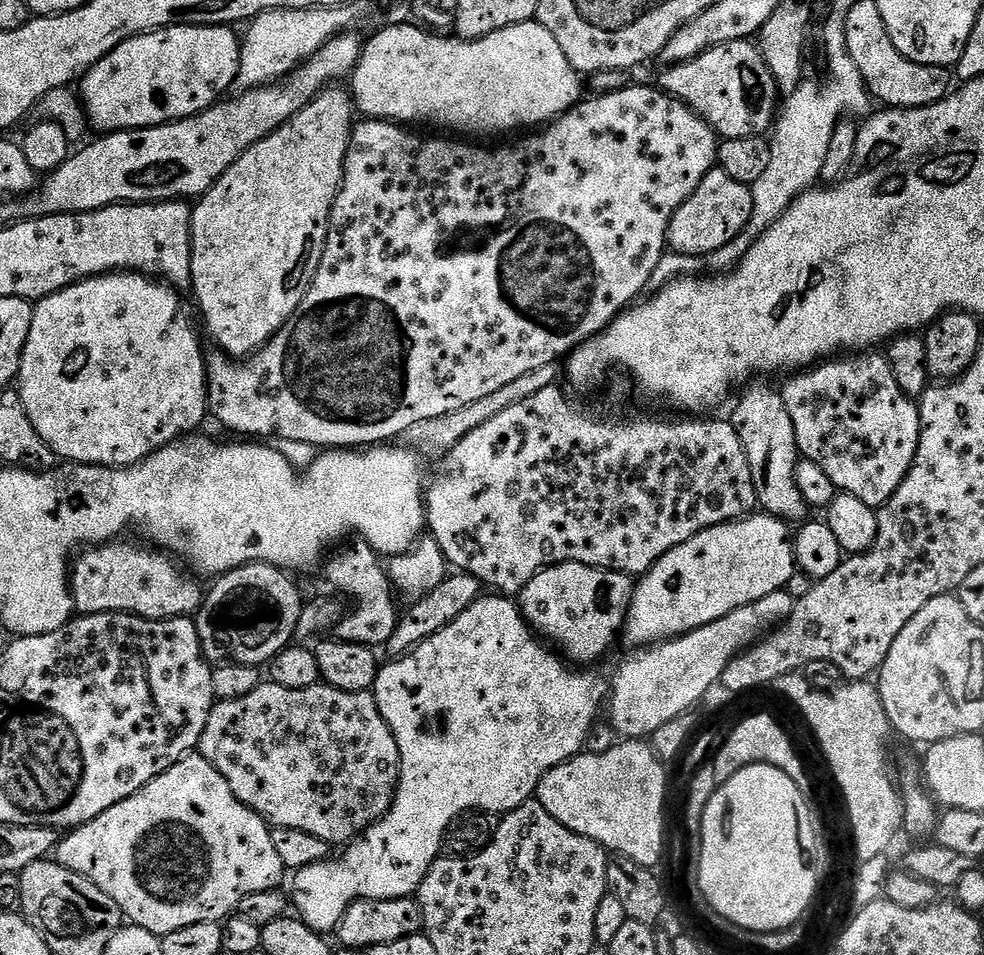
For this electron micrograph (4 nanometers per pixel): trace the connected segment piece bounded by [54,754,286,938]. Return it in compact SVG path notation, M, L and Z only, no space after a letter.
M198 754L183 756L177 764L170 766L170 770L158 774L158 778L154 778L154 782L147 784L138 794L110 806L110 810L106 810L98 818L86 822L80 828L71 829L57 844L54 859L57 864L74 870L78 874L82 874L82 878L94 882L94 886L98 886L98 890L102 890L102 894L110 894L110 898L114 898L114 902L118 902L120 912L124 915L127 923L142 926L142 930L150 930L150 934L161 938L166 934L174 934L174 930L194 926L194 922L227 920L239 909L242 898L246 898L248 892L280 888L283 885L284 875L286 875L282 858L278 858L278 853L274 851L272 828L268 821L262 819L254 810L250 810L250 806L238 802L238 798L234 798L234 790L230 790L230 782L226 782L226 778L222 778L222 774L218 774L218 770L214 770L214 766L210 766L210 762L206 762L206 758L202 758Z

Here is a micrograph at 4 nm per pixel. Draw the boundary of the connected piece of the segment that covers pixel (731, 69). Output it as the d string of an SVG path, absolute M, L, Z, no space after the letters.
M751 39L726 42L722 46L714 46L698 58L688 60L685 64L673 64L663 69L658 87L668 96L688 105L693 112L698 113L710 127L716 131L717 137L750 138L764 136L773 127L778 116L778 89L774 82L774 74L770 74L770 66L762 58L759 47Z

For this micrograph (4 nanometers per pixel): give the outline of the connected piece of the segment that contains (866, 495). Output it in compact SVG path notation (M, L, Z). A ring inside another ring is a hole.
M868 350L863 354L844 354L839 358L829 358L807 370L801 371L799 374L789 375L785 379L789 380L785 382L784 388L782 387L786 411L790 414L790 422L794 422L794 434L796 435L796 446L799 455L803 459L822 466L823 472L830 477L830 482L834 482L836 489L843 495L858 498L861 502L866 502L866 506L877 510L896 493L898 486L902 486L902 482L914 462L914 454L918 454L918 442L920 441L920 410L917 401L909 399L906 394L902 394L902 390L899 389L898 382L895 381L892 373L891 360L888 359L887 355L880 353L879 356L878 353L879 351L876 350Z

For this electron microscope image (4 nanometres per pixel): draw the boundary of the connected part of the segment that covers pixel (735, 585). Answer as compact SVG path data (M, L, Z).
M753 514L745 516L743 520L731 520L728 524L707 528L690 538L690 542L674 546L674 550L658 558L655 566L639 577L628 607L628 616L624 620L623 639L628 639L632 646L651 646L684 636L710 622L726 618L726 614L750 602L758 602L758 598L766 598L766 594L787 589L796 571L793 529L776 516Z

